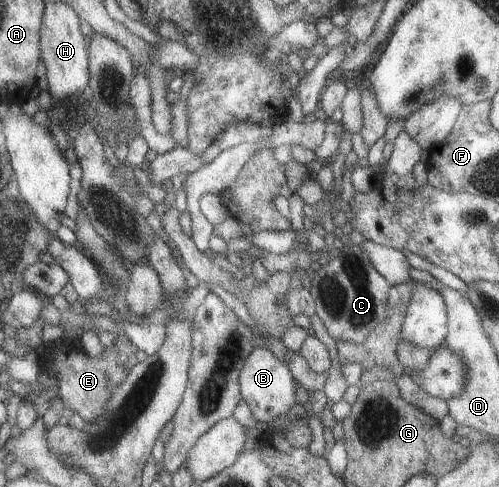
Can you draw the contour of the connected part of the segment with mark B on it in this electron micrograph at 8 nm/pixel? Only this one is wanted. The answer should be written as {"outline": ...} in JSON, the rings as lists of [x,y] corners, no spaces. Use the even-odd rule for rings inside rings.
{"outline":[[[253,347],[244,359],[238,373],[238,387],[241,399],[246,403],[259,427],[268,422],[280,421],[294,405],[294,378],[287,366],[279,361],[267,348]]]}

